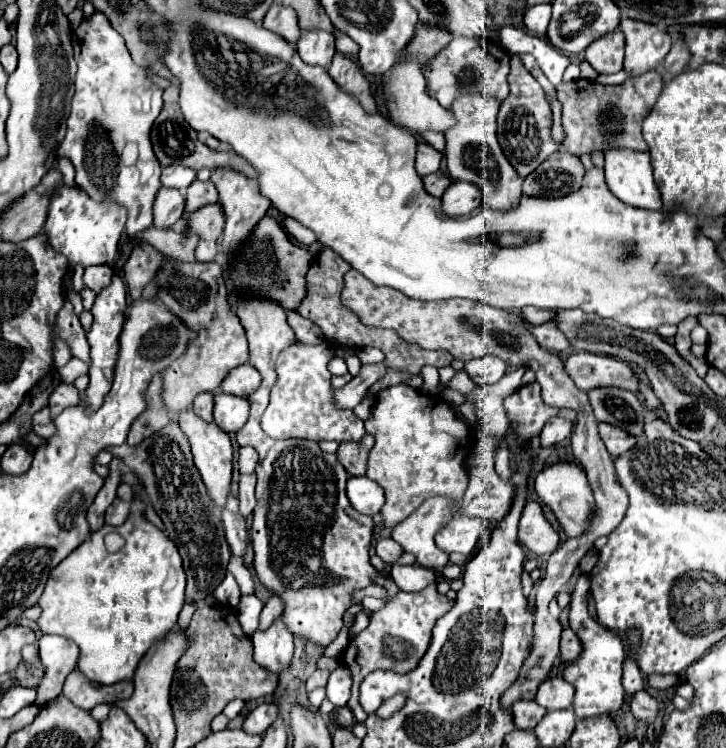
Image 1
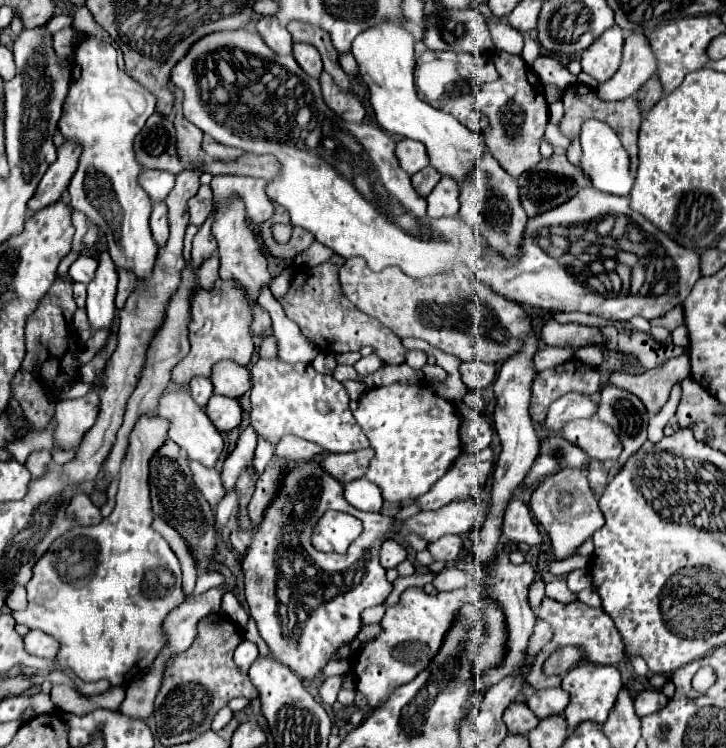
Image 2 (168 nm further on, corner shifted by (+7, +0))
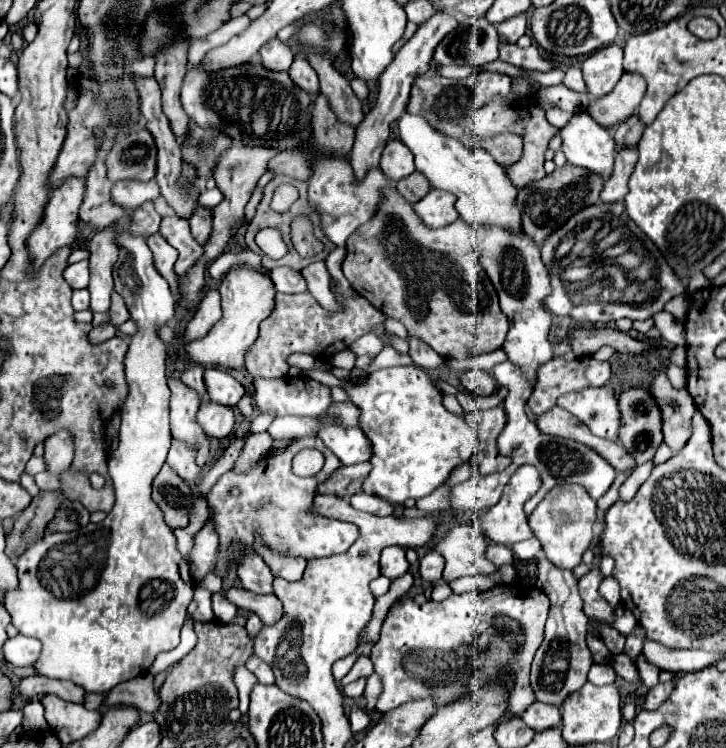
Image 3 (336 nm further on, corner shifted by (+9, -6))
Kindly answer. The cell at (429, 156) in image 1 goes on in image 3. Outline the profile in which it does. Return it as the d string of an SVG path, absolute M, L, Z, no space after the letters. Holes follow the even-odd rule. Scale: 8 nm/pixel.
M391 140L381 156L381 170L393 182L409 176L415 172L413 154L401 140Z

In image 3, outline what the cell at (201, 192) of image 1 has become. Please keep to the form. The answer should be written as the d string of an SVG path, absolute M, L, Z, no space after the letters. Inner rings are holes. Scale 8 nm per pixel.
M195 208L195 212L189 218L191 234L199 244L205 244L209 232L211 232L211 210L209 208Z

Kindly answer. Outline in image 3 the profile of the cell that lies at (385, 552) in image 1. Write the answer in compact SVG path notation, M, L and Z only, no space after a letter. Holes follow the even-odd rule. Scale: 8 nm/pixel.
M389 546L381 552L381 574L395 580L409 570L409 562L405 558L405 548Z

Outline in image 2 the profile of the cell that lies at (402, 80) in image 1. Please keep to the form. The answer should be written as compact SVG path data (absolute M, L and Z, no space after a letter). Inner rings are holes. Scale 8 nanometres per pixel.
M379 22L369 30L363 30L353 42L353 56L359 66L359 74L363 82L371 90L371 106L375 110L377 122L383 130L419 140L427 148L429 164L443 176L451 176L461 182L467 180L469 174L481 164L483 154L487 152L483 134L477 134L463 124L459 124L451 114L429 106L419 100L413 88L413 68L415 68L415 38L413 34L399 22Z

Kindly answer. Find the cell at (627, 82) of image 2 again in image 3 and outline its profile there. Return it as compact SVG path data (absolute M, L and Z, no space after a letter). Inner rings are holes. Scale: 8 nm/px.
M625 72L617 86L603 98L591 98L587 112L603 128L611 128L631 116L645 96L645 78L637 72Z

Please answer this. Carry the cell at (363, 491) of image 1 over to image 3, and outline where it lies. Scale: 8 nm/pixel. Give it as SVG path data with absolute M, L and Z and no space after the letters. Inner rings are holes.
M365 492L353 494L351 506L355 510L369 512L369 514L375 514L375 516L391 516L393 514L393 506L387 500L381 500L379 496L371 496L371 494L365 494Z

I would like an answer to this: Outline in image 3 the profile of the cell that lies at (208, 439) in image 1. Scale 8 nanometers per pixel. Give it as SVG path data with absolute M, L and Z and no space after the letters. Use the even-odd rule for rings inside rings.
M169 380L171 388L171 432L175 440L185 442L189 448L197 452L195 462L205 466L209 458L211 442L197 424L197 410L199 410L199 396L195 390L185 386L181 380Z

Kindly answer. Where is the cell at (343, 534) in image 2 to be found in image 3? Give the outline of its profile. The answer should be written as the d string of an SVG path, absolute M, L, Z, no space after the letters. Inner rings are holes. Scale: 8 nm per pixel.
M307 436L295 440L281 454L267 454L247 474L233 474L233 472L223 474L207 494L209 508L215 512L215 526L219 534L219 560L217 560L215 574L225 576L229 564L235 562L235 550L233 550L235 540L241 542L245 540L243 544L253 548L253 532L259 532L265 544L271 546L273 550L289 556L303 556L305 560L347 552L351 544L357 540L359 528L349 522L315 516L309 510L309 504L313 504L313 496L317 494L317 486L325 482L331 476L331 472L337 470L339 466L341 462L337 460L337 456L333 456L333 452L329 452L329 448L325 448L325 444L319 438ZM305 448L319 450L325 456L325 466L315 476L299 478L291 472L291 460L295 458L297 452ZM235 486L241 490L239 496L231 494L231 488ZM229 546L231 546L231 554L227 552Z

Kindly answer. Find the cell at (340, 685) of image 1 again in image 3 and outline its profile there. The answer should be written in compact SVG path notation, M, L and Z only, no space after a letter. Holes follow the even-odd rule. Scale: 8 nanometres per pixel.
M353 706L351 714L349 714L349 722L351 722L351 730L353 732L363 732L369 726L369 716L365 714L365 710Z

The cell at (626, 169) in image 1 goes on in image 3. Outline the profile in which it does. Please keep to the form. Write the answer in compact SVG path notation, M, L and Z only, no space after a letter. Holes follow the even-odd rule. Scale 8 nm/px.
M587 112L575 114L561 130L563 154L573 166L587 168L589 172L609 180L613 176L615 140L607 128L601 128Z

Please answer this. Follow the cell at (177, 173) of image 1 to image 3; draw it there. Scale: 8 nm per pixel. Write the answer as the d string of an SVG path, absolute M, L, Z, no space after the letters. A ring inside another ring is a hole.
M121 180L121 182L117 182L113 186L111 196L123 208L135 210L135 208L139 208L145 202L157 200L161 196L161 192L159 192L155 180L147 180L147 182L141 182L141 180Z

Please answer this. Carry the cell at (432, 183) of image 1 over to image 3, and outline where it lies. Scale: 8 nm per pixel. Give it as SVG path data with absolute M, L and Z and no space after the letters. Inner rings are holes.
M413 172L411 176L399 180L395 184L395 188L397 188L397 192L405 200L409 200L411 204L415 204L415 202L419 202L429 192L431 186L429 186L429 180L425 180L425 176L421 176L421 172Z

